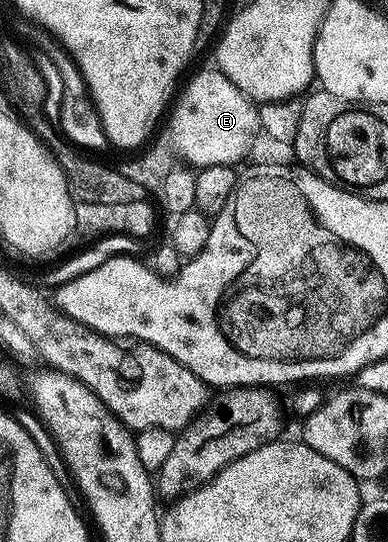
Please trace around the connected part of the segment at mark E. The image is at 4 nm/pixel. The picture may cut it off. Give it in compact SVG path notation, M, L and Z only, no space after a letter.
M216 67L204 69L201 73L196 73L192 77L192 82L184 89L184 94L175 102L171 110L176 115L176 121L172 123L172 137L176 137L178 152L184 153L184 165L188 167L199 167L205 169L211 165L231 165L235 166L236 161L240 161L249 156L251 143L260 129L260 118L255 104L235 85L232 84L226 75L220 73Z

